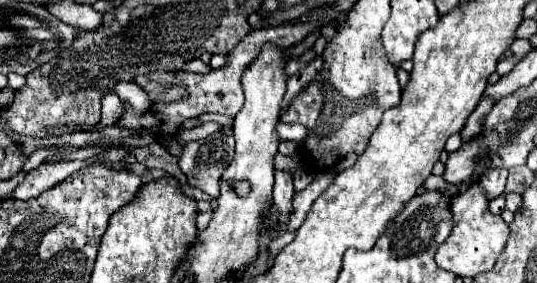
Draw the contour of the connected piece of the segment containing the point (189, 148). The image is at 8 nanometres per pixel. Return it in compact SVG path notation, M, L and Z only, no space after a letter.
M221 130L203 140L187 142L179 158L179 168L191 186L201 188L209 196L219 196L219 180L225 166L233 160L233 146L233 136Z

